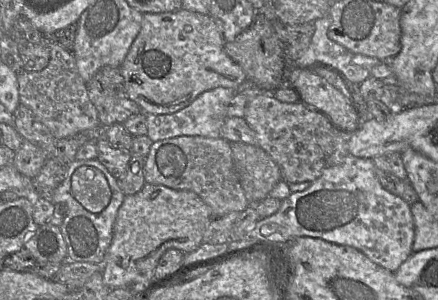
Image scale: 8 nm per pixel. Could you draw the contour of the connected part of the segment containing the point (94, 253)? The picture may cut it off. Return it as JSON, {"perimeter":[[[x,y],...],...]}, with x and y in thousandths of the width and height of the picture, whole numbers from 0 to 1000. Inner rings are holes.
{"perimeter":[[[221,527],[169,533],[153,550],[146,600],[114,643],[112,653],[96,657],[112,660],[112,667],[123,680],[137,680],[135,710],[139,713],[151,693],[151,717],[135,760],[153,820],[153,863],[162,870],[217,877],[233,887],[237,853],[256,803],[258,757],[269,697],[285,660],[283,643],[272,623],[269,600],[251,580],[251,573],[226,540]],[[185,553],[210,553],[219,560],[240,587],[247,610],[253,663],[247,687],[228,710],[208,710],[194,700],[162,647],[162,587],[169,570]]]}

